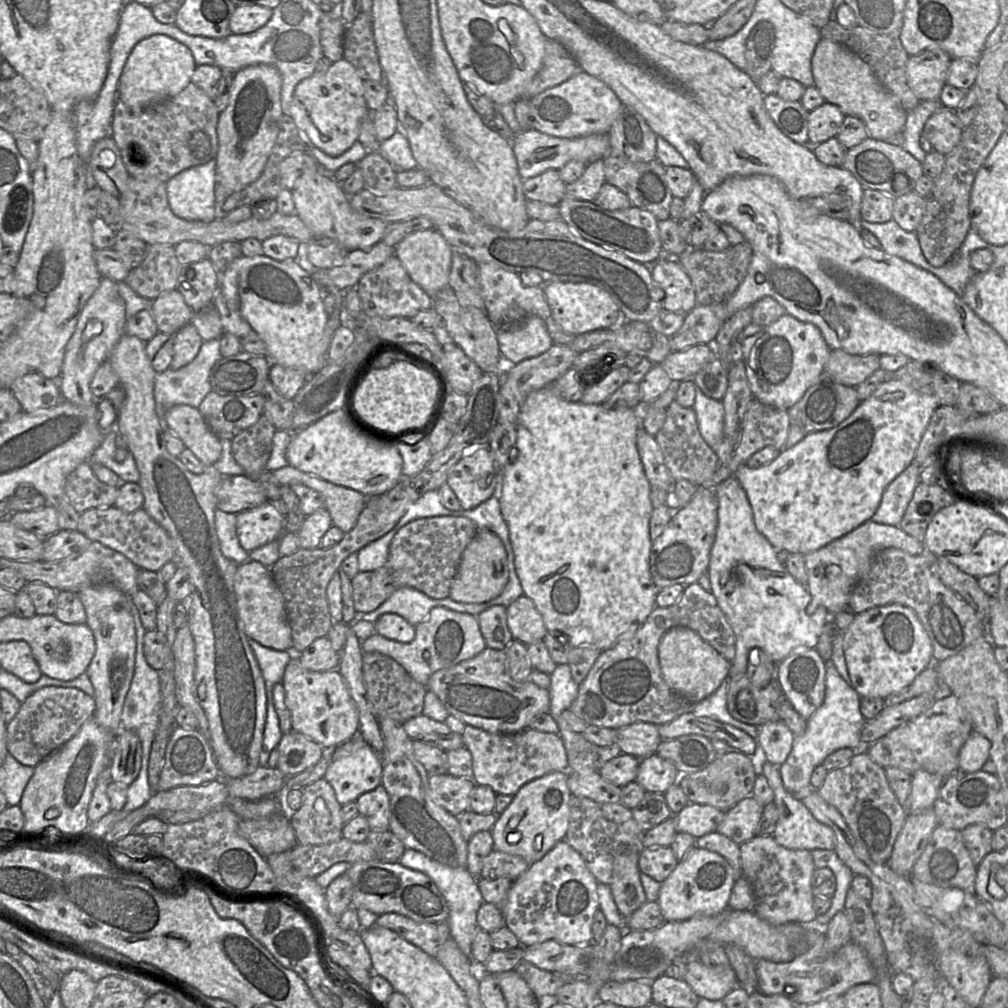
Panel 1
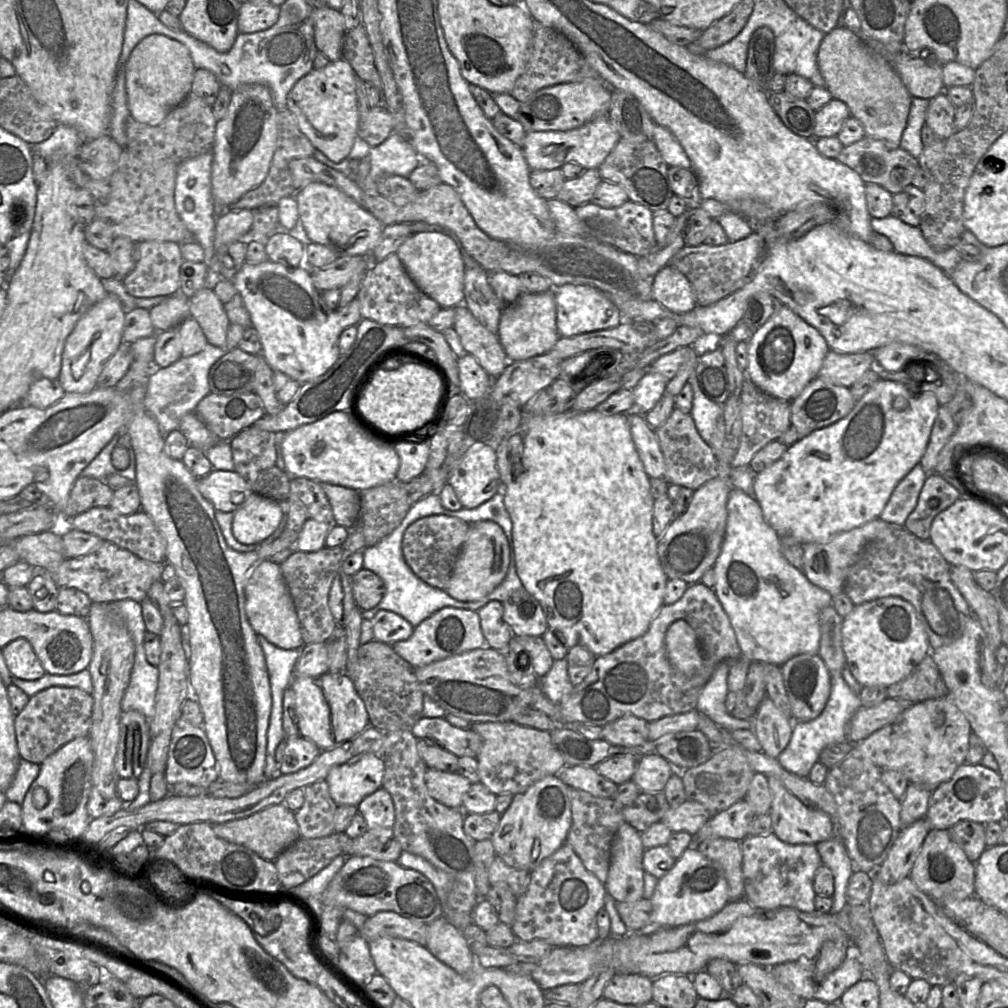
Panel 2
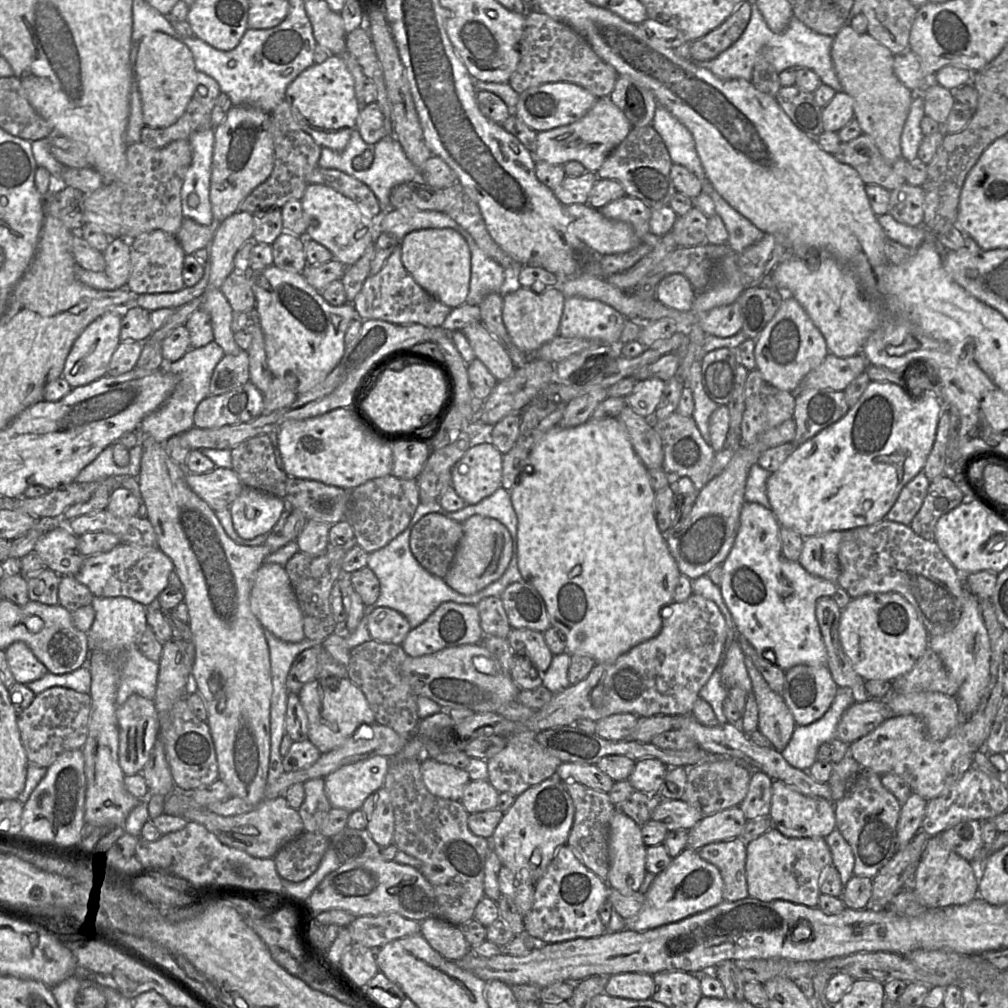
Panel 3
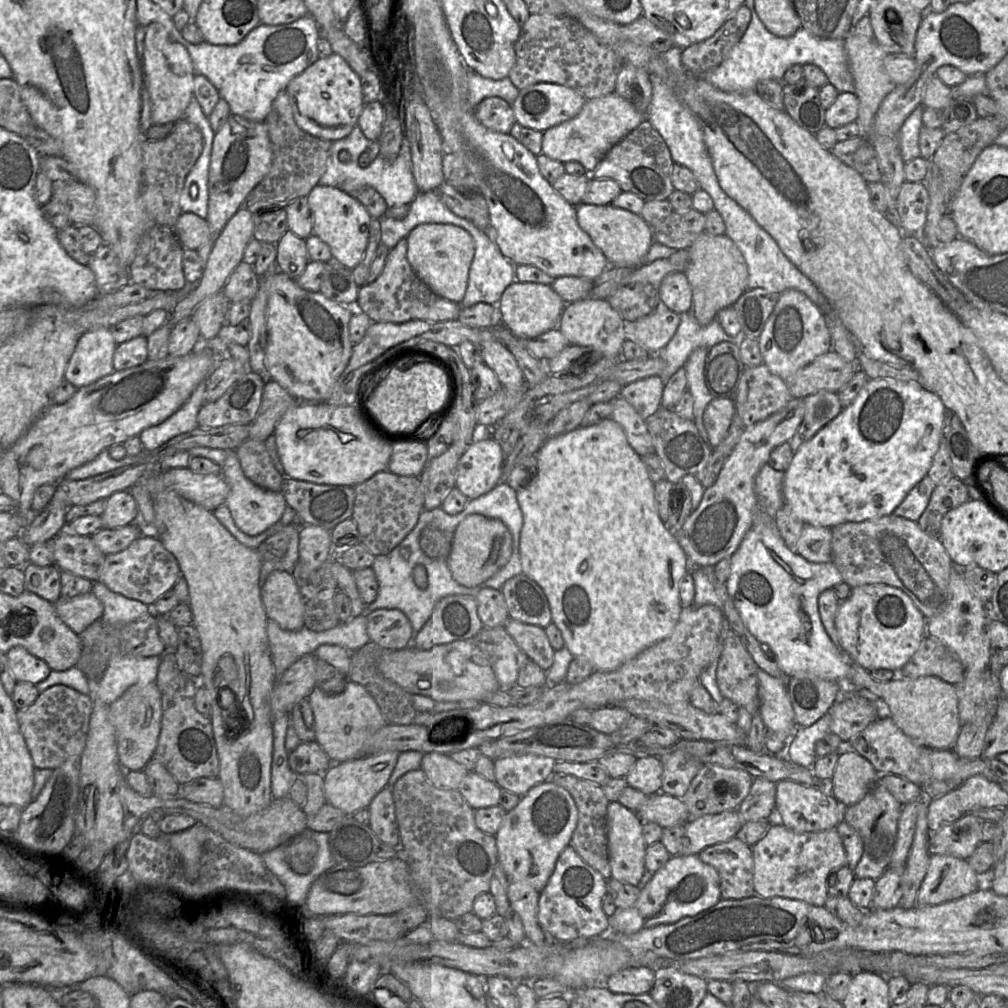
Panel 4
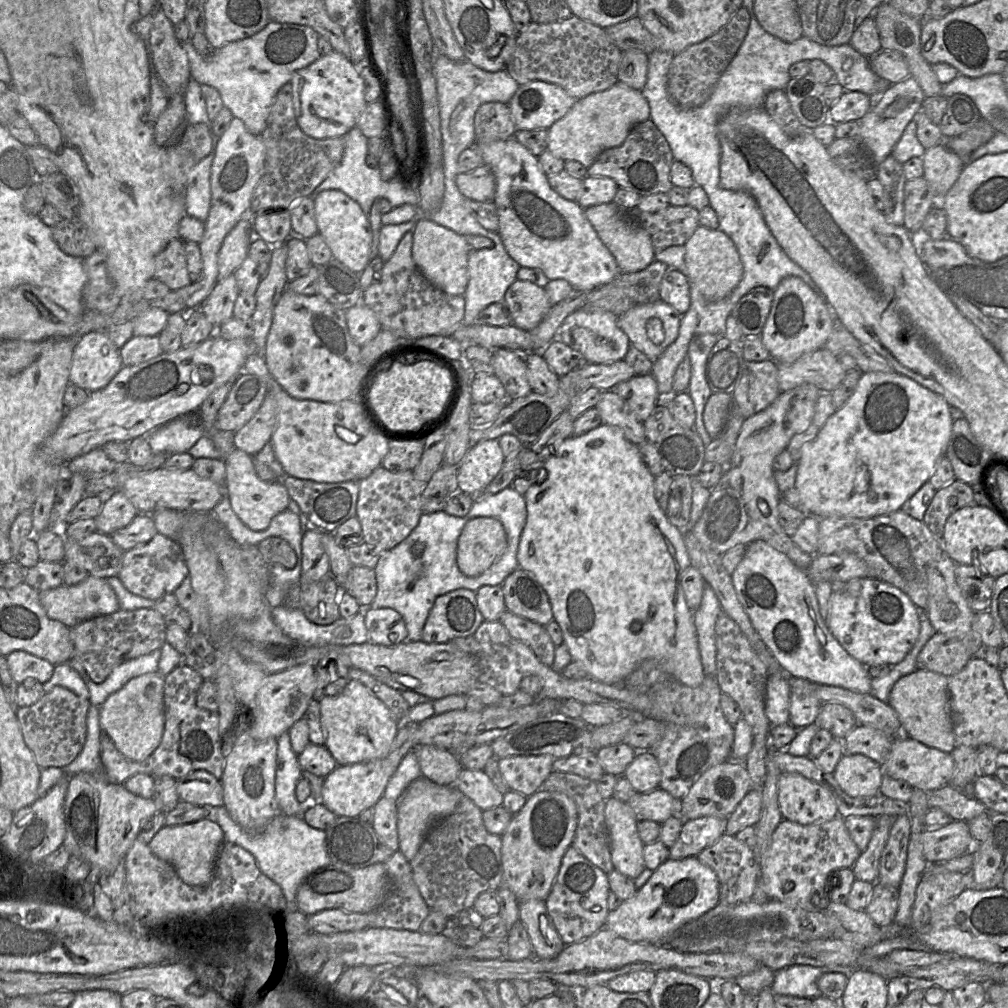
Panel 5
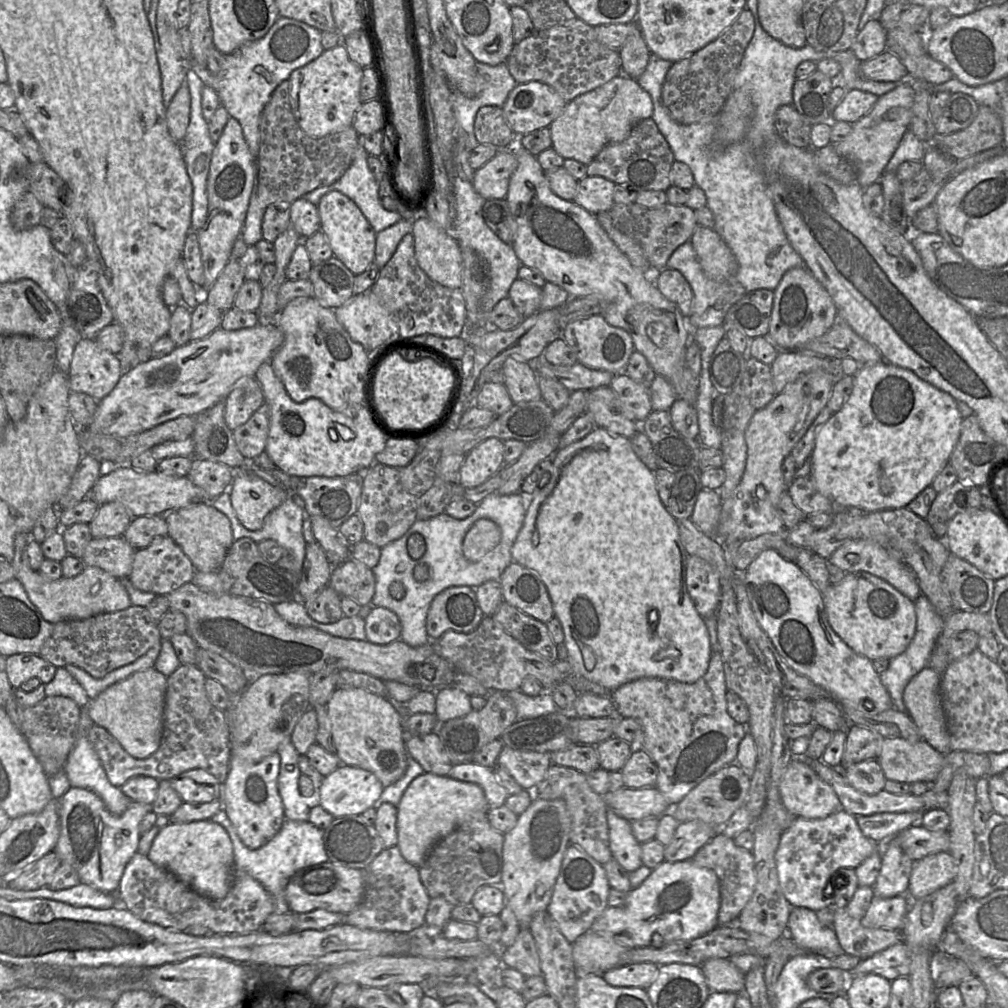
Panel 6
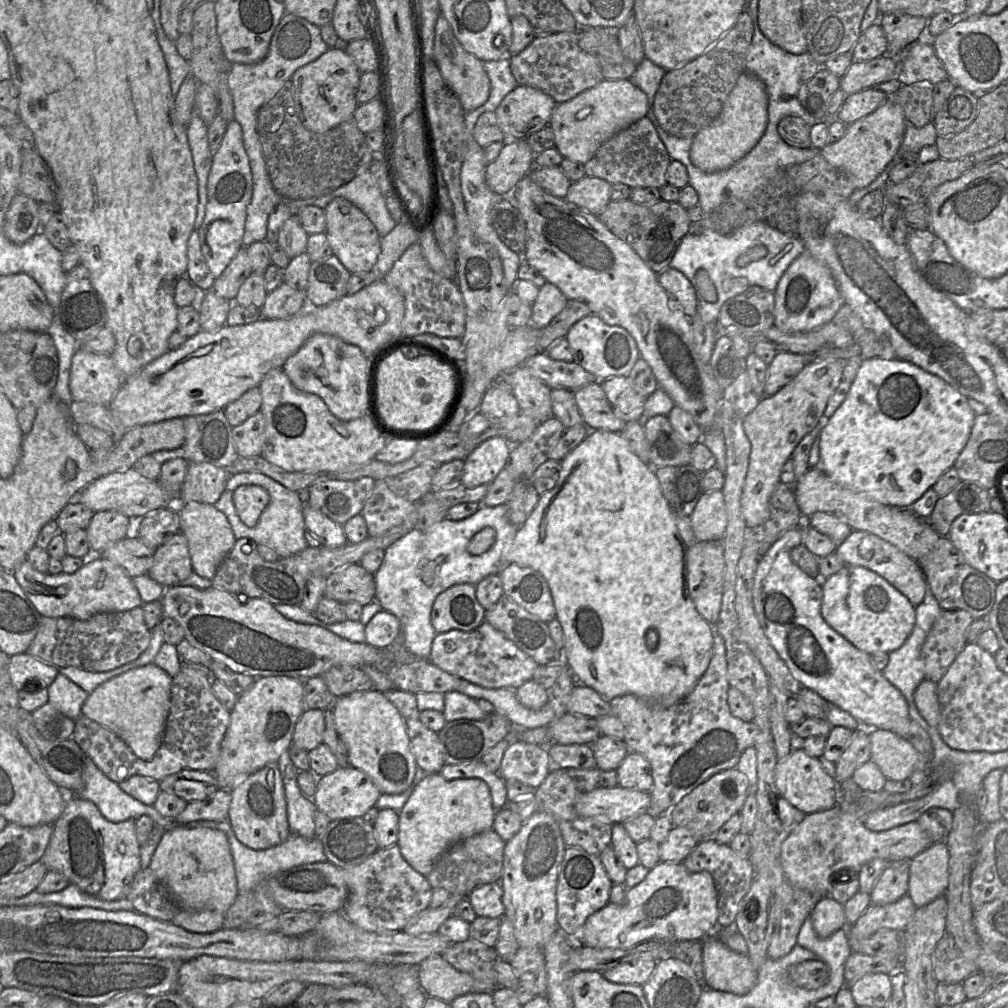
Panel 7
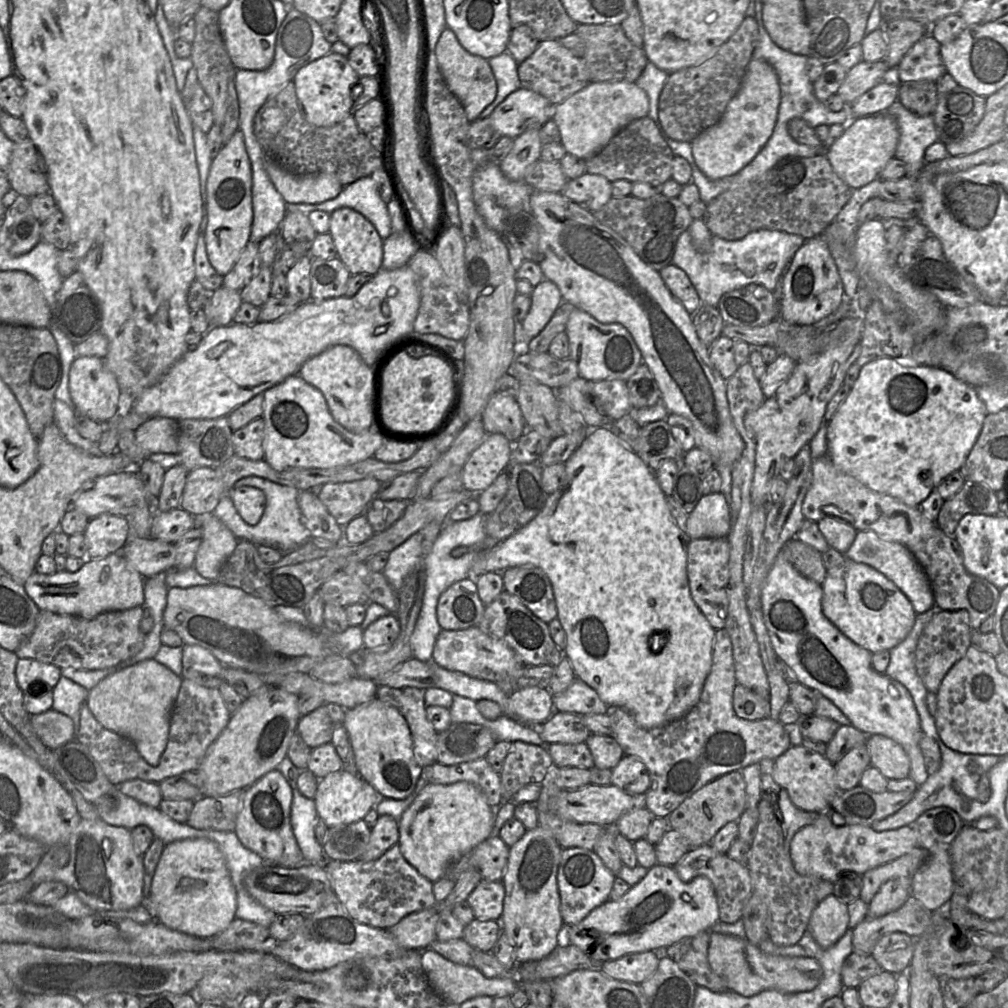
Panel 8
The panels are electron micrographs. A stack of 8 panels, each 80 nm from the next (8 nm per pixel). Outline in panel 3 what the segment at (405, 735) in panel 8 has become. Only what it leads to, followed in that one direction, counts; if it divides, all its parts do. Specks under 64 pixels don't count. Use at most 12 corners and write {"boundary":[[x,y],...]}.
{"boundary":[[346,676],[297,694],[308,740],[321,753],[375,723],[363,692]]}

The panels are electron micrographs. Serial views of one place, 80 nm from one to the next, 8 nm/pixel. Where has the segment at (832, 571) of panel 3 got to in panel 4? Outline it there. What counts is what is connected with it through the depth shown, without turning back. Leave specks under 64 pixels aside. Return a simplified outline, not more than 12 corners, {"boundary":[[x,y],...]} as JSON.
{"boundary":[[805,524],[796,551],[832,562],[832,529]]}

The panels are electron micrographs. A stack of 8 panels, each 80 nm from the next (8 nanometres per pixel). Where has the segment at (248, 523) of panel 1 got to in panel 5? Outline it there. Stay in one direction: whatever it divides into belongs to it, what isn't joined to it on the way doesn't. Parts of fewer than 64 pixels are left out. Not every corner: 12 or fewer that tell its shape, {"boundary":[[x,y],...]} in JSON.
{"boundary":[[234,448],[225,495],[249,529],[265,530],[288,508],[282,481],[262,481],[253,456]]}

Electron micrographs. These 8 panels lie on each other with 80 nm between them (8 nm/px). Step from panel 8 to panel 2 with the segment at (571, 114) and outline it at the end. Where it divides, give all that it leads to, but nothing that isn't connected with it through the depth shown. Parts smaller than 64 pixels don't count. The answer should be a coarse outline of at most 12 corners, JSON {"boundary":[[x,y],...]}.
{"boundary":[[608,114],[568,131],[529,131],[531,171],[598,169],[619,140]]}

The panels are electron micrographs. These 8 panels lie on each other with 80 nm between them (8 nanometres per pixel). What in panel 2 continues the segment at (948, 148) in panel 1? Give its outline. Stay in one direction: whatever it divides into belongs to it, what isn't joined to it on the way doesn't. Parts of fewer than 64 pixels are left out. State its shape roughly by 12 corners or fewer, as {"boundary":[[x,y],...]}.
{"boundary":[[945,92],[930,99],[925,123],[939,140],[956,132]]}

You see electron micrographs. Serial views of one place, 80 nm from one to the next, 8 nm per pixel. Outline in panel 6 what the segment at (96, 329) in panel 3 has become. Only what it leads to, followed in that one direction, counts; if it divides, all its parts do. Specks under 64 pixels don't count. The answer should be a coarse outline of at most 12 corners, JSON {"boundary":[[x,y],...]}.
{"boundary":[[81,338],[69,387],[100,401],[123,372],[118,355]]}

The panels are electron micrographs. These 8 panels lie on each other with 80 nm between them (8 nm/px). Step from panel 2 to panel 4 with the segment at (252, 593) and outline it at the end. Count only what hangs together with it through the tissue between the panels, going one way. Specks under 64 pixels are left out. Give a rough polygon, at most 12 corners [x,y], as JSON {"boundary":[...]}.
{"boundary":[[270,572],[260,593],[268,619],[288,631],[304,626],[290,573]]}

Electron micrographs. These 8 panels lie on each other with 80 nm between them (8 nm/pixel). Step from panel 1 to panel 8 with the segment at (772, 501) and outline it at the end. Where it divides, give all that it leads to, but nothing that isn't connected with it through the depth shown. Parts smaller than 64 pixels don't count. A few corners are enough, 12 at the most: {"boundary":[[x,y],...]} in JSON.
{"boundary":[[877,358],[826,422],[840,471],[919,507],[987,414],[948,371]]}

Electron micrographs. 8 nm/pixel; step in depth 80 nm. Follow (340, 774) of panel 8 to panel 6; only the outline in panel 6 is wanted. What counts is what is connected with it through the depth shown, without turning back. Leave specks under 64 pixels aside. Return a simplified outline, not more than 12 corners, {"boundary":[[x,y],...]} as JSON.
{"boundary":[[340,764],[321,783],[334,818],[361,815],[383,789],[373,773]]}

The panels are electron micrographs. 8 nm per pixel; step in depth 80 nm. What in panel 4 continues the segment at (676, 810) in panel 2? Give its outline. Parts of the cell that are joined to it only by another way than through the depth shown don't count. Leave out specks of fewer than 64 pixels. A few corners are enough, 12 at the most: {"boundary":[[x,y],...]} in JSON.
{"boundary":[[649,795],[637,811],[644,822],[663,828],[686,824],[682,798]]}

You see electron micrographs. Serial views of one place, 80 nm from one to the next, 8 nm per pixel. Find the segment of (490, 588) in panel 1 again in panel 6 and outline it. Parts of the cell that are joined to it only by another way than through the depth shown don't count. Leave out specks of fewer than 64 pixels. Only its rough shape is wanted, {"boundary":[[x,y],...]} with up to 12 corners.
{"boundary":[[479,519],[463,539],[463,555],[478,562],[500,540],[499,526]]}

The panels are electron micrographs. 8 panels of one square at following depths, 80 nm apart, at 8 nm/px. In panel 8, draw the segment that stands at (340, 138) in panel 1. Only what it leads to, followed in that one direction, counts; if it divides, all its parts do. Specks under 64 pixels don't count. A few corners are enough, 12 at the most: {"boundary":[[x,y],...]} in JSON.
{"boundary":[[332,51],[292,82],[306,121],[330,127],[353,115],[359,79]]}

